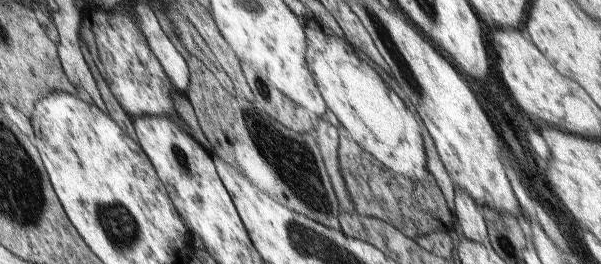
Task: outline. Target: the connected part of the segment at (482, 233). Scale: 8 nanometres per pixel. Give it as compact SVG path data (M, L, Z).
M454 187L454 205L456 205L456 219L466 239L488 245L488 229L482 215L482 207L462 189Z

